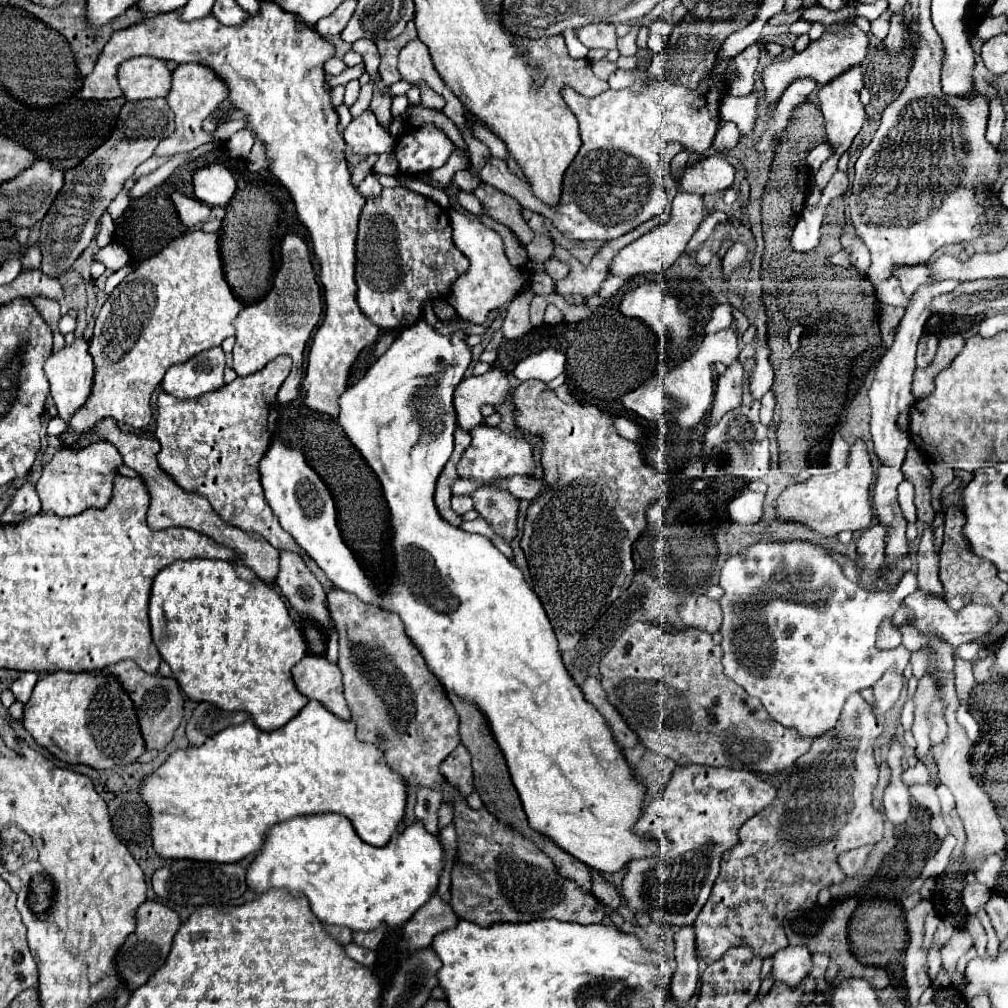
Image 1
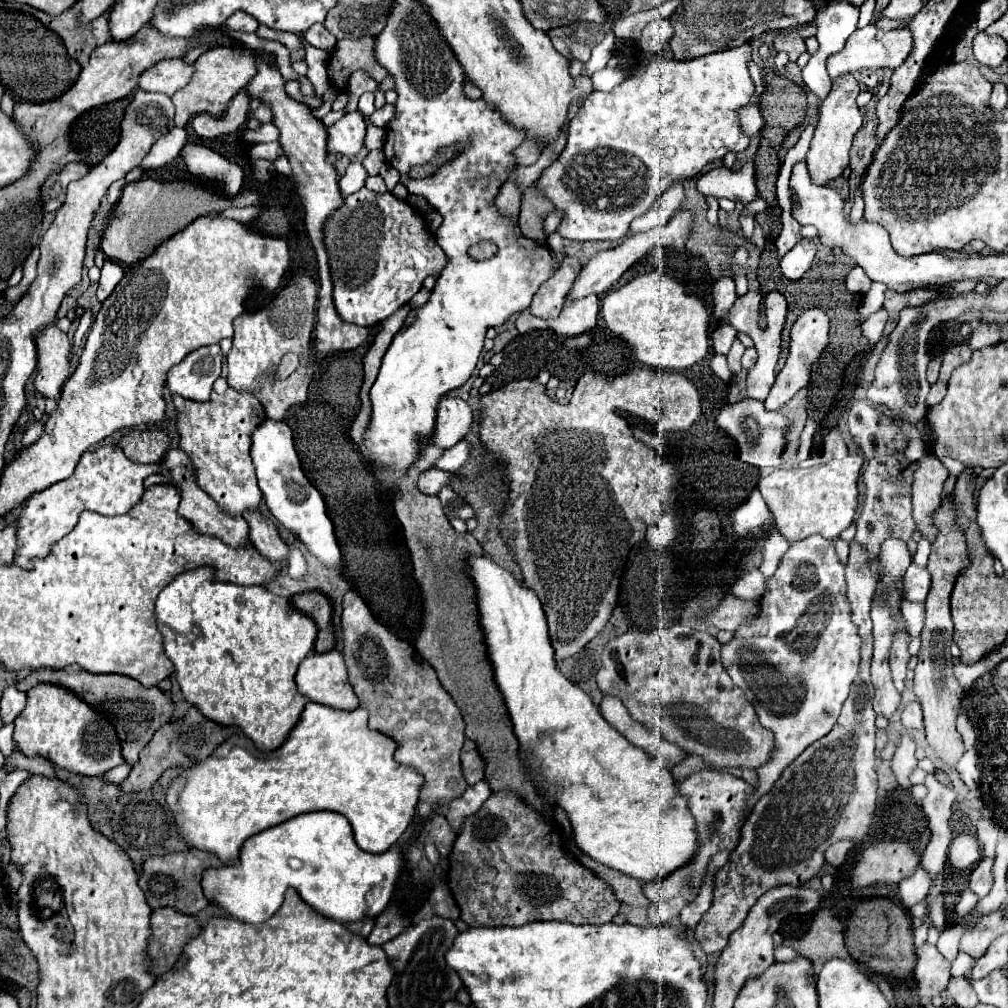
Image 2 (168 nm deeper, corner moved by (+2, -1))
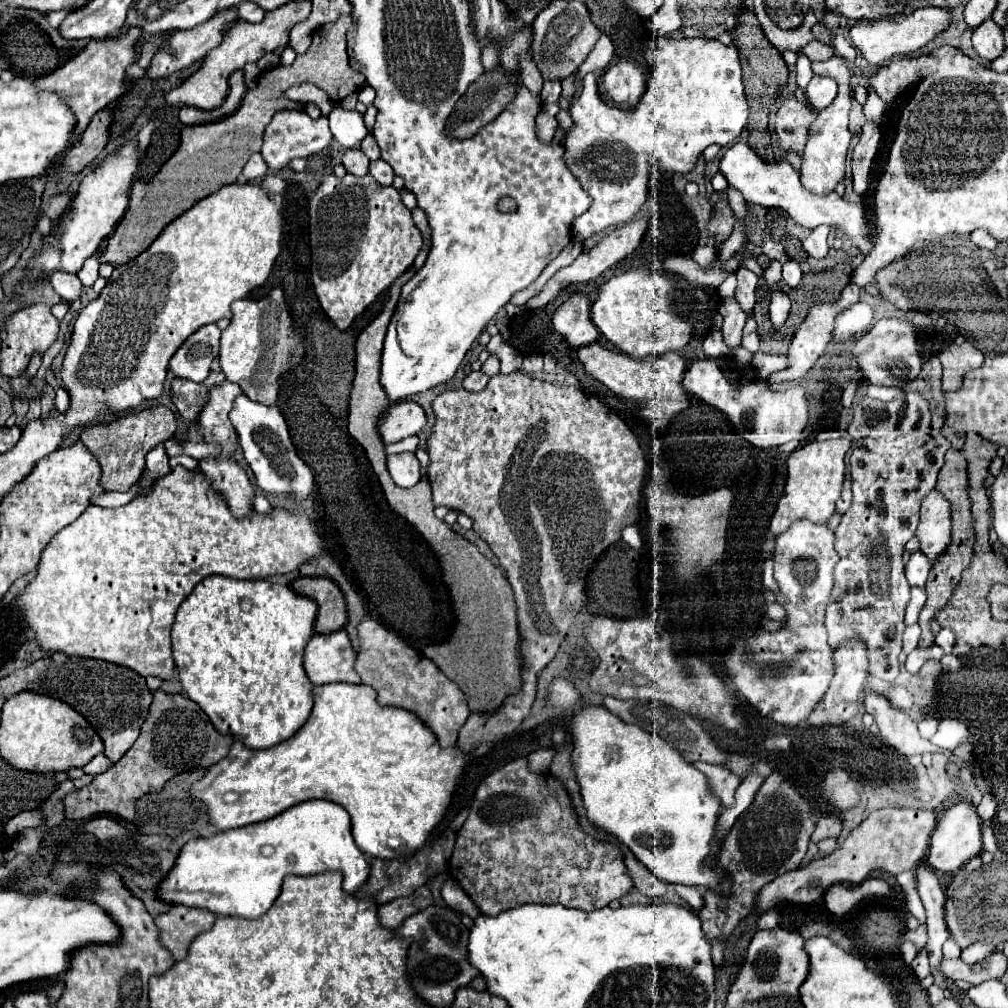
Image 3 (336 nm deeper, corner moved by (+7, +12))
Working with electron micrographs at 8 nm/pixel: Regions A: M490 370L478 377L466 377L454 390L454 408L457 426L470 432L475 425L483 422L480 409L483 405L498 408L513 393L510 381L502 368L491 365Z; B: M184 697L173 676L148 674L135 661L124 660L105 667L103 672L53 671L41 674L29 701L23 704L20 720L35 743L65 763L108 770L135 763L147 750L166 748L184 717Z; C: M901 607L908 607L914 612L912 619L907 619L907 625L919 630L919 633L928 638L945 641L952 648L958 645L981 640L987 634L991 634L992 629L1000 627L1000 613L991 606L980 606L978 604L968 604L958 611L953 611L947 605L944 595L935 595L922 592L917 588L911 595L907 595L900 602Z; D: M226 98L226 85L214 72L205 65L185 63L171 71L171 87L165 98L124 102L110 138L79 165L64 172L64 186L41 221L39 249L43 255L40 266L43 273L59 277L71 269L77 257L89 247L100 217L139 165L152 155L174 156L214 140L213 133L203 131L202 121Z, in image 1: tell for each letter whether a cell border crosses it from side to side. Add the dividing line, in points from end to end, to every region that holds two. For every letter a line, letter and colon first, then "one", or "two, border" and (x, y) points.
A: one
B: two, border (103, 672), (113, 674), (128, 694), (134, 705), (138, 728), (147, 749)
C: one
D: two, border (165, 98), (173, 113), (174, 130), (153, 149), (153, 154)

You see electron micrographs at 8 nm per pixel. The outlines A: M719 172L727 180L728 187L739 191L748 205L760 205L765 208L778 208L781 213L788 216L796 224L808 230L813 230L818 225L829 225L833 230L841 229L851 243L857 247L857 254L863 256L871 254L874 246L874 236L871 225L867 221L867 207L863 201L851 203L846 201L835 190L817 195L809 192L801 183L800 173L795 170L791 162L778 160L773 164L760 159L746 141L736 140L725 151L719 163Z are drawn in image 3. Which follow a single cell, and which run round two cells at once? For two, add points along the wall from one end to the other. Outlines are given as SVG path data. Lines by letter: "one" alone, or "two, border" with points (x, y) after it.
A: one

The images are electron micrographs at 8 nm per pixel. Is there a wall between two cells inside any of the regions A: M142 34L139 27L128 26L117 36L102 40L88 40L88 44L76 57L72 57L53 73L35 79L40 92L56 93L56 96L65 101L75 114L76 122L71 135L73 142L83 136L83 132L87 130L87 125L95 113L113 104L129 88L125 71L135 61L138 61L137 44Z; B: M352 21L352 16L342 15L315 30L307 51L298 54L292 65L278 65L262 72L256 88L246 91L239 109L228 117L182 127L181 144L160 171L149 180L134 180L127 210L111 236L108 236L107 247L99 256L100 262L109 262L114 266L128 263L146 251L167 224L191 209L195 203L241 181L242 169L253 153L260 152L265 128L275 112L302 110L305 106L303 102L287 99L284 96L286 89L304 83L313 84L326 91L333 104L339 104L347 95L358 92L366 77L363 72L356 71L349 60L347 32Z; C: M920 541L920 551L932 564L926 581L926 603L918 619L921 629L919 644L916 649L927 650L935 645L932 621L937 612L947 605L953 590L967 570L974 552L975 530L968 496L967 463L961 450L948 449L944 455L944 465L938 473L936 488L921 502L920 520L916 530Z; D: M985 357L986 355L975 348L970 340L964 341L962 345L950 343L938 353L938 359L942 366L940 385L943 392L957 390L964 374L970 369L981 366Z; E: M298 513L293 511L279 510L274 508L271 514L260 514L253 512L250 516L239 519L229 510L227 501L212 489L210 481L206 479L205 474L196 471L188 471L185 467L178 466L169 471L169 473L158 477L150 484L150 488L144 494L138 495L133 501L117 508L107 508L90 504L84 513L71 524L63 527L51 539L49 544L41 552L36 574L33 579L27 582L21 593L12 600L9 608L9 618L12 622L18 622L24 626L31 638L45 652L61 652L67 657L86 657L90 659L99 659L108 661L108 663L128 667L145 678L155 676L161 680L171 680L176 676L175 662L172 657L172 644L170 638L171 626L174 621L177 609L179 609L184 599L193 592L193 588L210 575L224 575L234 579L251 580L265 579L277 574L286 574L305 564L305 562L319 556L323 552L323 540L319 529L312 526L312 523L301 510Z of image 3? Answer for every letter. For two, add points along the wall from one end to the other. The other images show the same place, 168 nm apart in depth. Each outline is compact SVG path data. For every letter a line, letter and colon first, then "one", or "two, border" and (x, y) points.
A: one
B: one
C: two, border (936, 488), (949, 503), (950, 540), (933, 564)
D: one
E: one

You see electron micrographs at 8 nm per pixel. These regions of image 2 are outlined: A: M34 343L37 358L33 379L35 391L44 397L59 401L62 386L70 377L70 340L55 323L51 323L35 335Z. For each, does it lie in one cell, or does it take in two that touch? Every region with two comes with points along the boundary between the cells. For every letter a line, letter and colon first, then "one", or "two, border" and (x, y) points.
A: one

